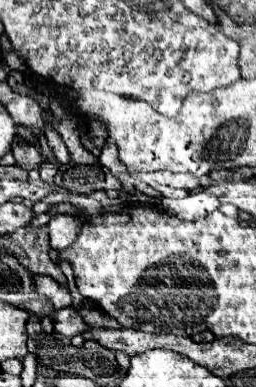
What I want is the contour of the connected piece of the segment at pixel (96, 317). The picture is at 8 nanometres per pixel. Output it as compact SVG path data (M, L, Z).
M81 306L81 312L83 312L83 318L87 320L87 324L91 328L121 328L121 324L117 320L113 320L111 316L103 314L99 308L87 308L87 306Z

